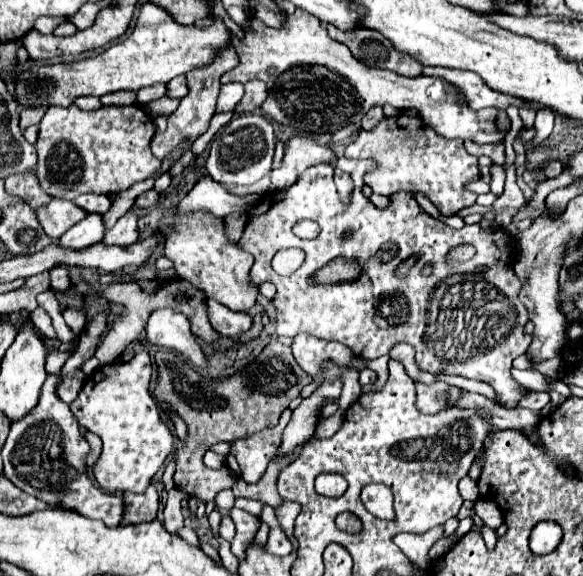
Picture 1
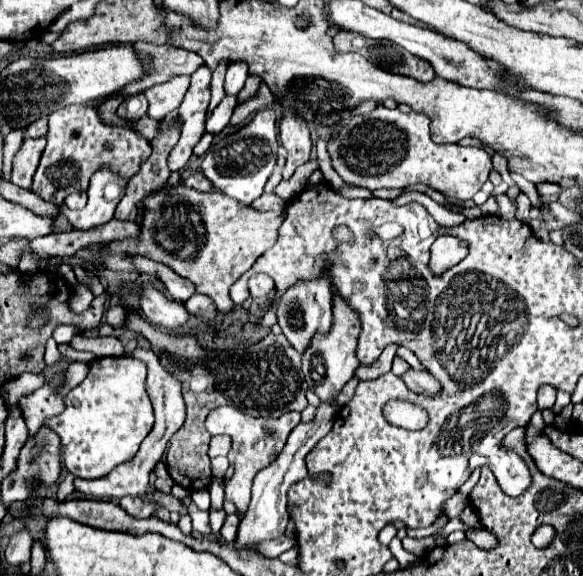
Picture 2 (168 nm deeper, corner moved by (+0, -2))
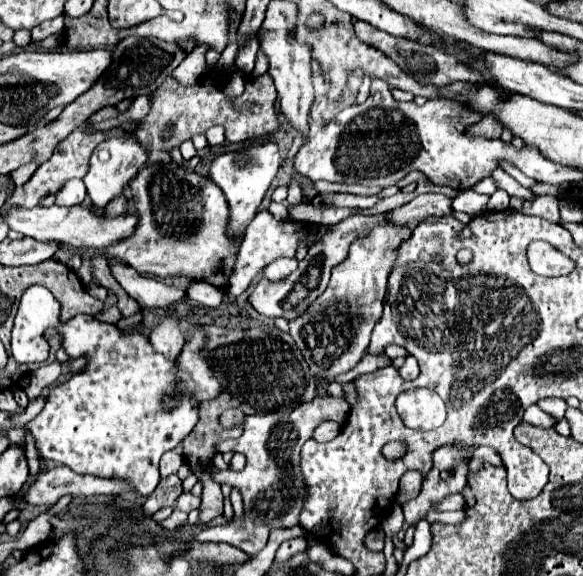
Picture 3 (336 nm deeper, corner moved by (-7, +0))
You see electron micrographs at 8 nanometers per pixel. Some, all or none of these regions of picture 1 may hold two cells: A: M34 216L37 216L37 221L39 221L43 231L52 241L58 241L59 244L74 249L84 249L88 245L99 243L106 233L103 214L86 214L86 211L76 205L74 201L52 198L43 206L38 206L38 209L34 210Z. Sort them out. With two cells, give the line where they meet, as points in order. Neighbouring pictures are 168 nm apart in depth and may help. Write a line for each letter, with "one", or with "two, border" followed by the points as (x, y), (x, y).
A: two, border (86, 215), (71, 226), (56, 240)

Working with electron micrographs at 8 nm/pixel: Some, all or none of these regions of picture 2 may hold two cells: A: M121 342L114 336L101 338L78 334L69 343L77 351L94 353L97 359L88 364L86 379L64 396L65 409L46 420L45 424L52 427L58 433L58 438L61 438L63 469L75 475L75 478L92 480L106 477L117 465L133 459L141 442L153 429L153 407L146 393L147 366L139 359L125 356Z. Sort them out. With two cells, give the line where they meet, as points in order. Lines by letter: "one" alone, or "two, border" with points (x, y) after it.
A: two, border (124, 355), (110, 356), (97, 358)

